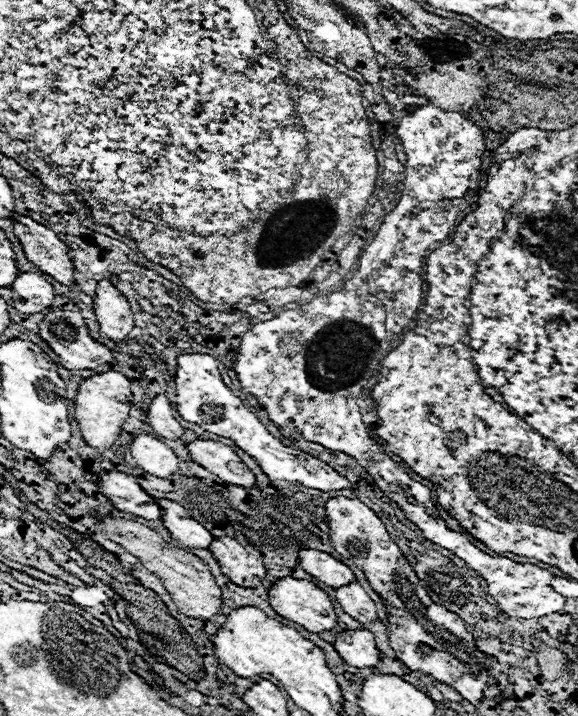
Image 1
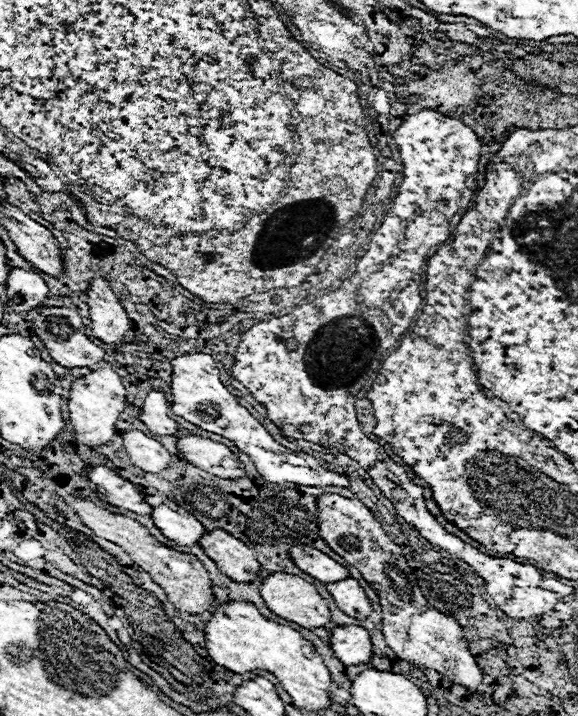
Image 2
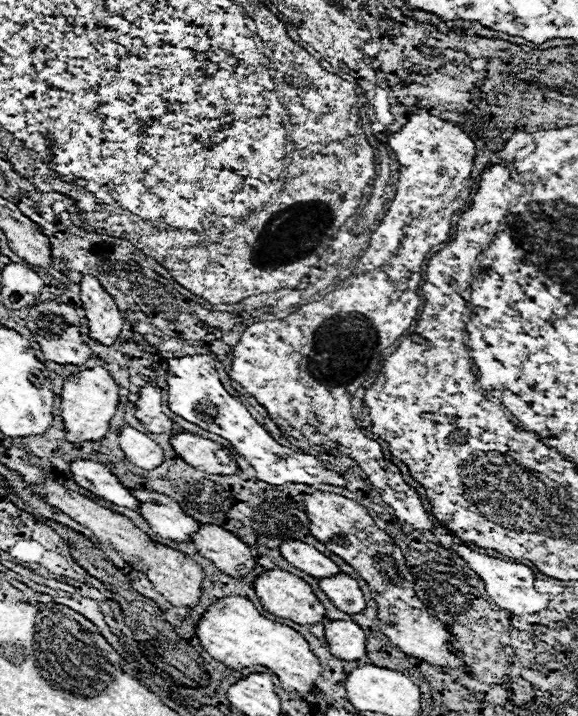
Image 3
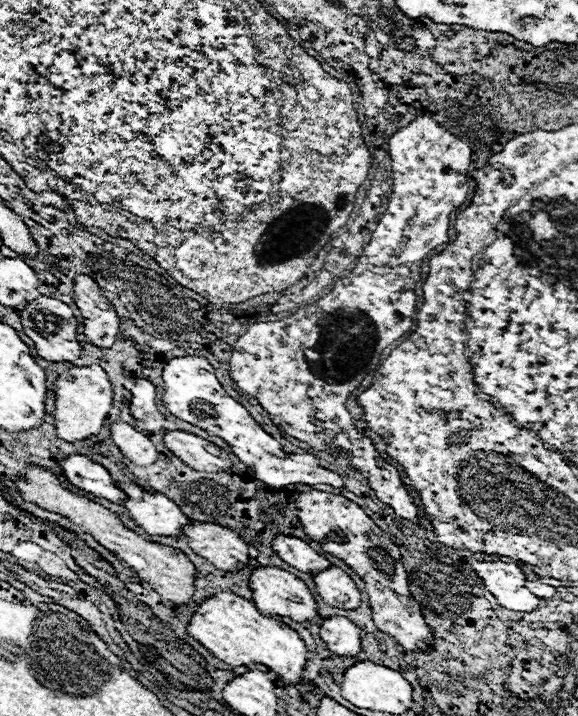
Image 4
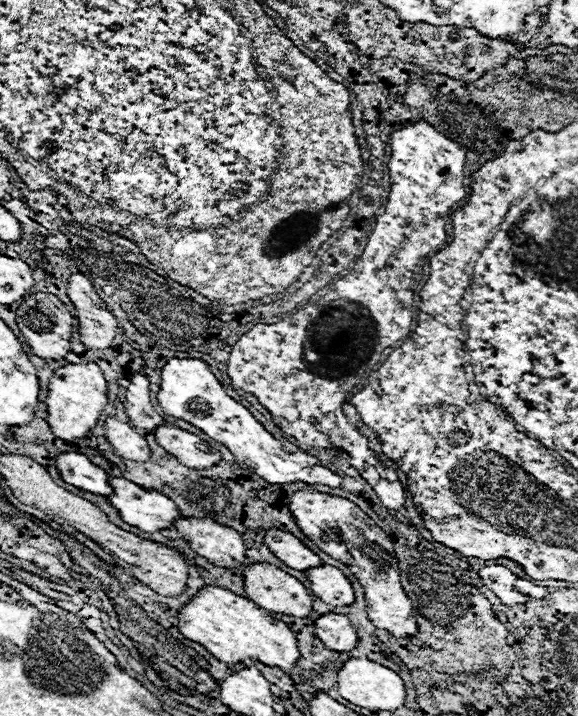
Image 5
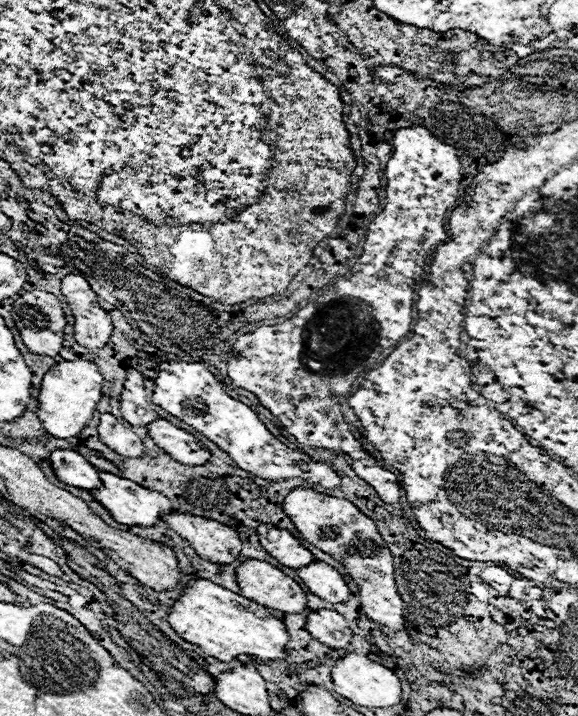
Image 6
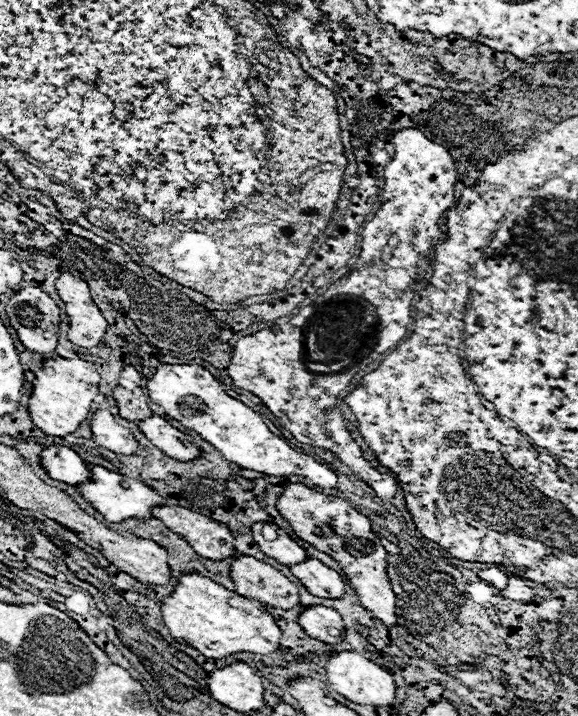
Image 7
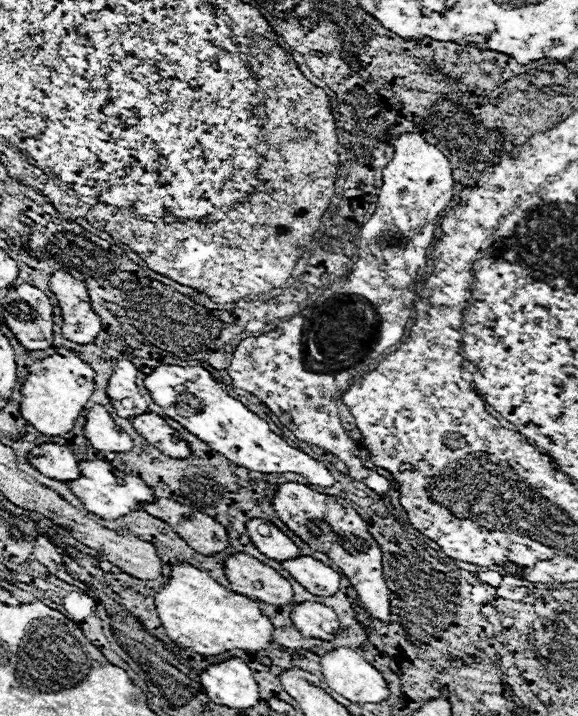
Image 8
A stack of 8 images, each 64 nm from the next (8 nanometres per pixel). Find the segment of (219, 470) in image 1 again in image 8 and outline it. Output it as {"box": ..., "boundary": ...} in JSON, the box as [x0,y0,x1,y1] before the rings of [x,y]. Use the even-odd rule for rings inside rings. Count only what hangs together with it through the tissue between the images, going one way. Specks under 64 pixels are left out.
{"box":[132,412,190,458],"boundary":[[[146,412],[142,416],[132,418],[132,424],[140,432],[140,436],[144,436],[160,452],[164,452],[172,458],[190,456],[190,444],[186,440],[182,440],[182,436],[174,428],[170,428],[158,414]]]}

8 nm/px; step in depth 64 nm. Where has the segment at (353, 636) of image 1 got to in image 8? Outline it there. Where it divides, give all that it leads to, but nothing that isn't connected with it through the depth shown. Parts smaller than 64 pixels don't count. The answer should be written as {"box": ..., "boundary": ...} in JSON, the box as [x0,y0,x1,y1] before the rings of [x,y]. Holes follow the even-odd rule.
{"box":[292,602,340,640],"boundary":[[[304,602],[296,604],[292,610],[292,622],[304,636],[320,636],[320,640],[334,640],[340,622],[338,614],[318,602]]]}

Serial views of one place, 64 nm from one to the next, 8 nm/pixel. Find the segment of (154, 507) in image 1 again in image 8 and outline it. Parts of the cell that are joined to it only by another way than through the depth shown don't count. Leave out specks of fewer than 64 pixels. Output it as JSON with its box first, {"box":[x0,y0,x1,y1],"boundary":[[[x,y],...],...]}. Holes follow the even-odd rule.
{"box":[28,444,80,482],"boundary":[[[40,444],[30,452],[28,460],[44,476],[60,482],[76,480],[76,476],[80,476],[78,458],[68,450],[68,446],[62,444]]]}

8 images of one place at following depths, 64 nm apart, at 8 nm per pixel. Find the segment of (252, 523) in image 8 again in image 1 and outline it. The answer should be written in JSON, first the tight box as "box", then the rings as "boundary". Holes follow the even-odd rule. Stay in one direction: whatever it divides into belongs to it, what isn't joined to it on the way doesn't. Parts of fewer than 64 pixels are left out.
{"box":[298,550,356,588],"boundary":[[[300,550],[298,562],[308,574],[312,574],[322,584],[332,586],[332,588],[340,588],[356,580],[354,572],[346,564],[342,564],[340,560],[320,550]]]}

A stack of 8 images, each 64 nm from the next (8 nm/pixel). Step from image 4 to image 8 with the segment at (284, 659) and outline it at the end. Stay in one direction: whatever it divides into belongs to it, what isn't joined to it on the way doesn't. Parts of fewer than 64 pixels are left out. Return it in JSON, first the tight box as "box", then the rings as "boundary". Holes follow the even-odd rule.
{"box":[156,564,274,656],"boundary":[[[188,564],[172,568],[170,582],[156,594],[156,610],[168,638],[202,656],[220,656],[234,648],[260,652],[268,650],[274,640],[274,626],[260,612],[256,600],[228,592],[206,572]]]}

